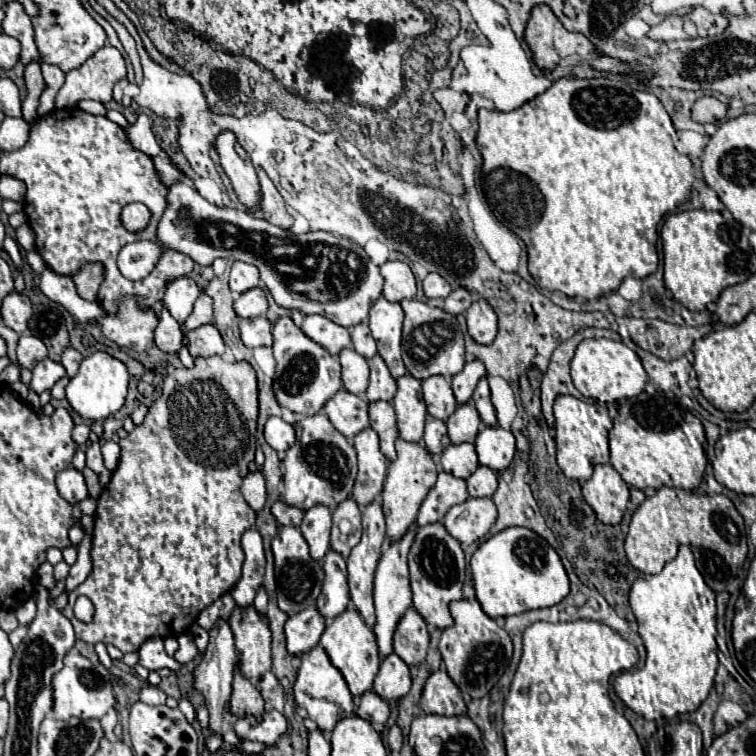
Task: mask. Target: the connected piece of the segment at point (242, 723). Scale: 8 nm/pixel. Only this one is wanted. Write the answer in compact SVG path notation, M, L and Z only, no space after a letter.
M277 710L265 712L261 722L255 722L253 718L239 718L235 722L235 732L243 740L247 738L261 744L275 744L287 732L287 718Z

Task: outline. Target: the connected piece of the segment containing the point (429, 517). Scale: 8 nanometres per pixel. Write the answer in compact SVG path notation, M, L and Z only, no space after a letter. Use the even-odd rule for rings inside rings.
M441 472L419 508L417 524L425 526L431 522L441 522L451 506L465 502L467 498L467 482L463 478L455 478L453 474Z

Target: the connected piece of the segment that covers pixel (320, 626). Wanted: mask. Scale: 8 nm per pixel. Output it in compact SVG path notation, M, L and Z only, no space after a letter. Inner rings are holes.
M309 606L299 614L291 616L285 622L285 636L287 636L287 652L291 656L303 654L311 650L325 630L325 618L319 614L317 606Z

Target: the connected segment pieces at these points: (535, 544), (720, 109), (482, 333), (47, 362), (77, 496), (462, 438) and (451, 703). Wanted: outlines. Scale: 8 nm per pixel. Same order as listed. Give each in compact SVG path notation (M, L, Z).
M511 526L487 538L471 556L471 574L477 600L491 618L549 608L569 594L569 578L559 554L539 534L521 526Z
M703 96L695 102L695 106L691 108L691 118L699 124L705 122L723 122L727 114L727 104L723 104L721 100L717 100L715 96Z
M475 300L467 314L467 328L469 334L473 336L473 340L477 340L479 344L489 344L495 334L497 334L497 318L495 318L495 310L491 310L491 306L487 306L487 302Z
M45 358L41 362L37 362L35 370L33 370L33 380L29 384L31 390L35 390L37 394L41 394L43 390L51 390L53 384L59 380L59 378L65 378L67 372L63 370L63 364L51 360L51 358Z
M73 466L57 474L57 488L59 488L59 494L71 504L77 504L89 496L83 474Z
M471 402L459 404L455 414L451 414L451 418L447 420L447 430L449 430L447 434L453 444L475 442L479 424L481 422L479 422L479 414L475 414L475 406L471 406Z
M443 668L427 678L419 706L425 714L443 714L443 716L465 714L463 694Z

